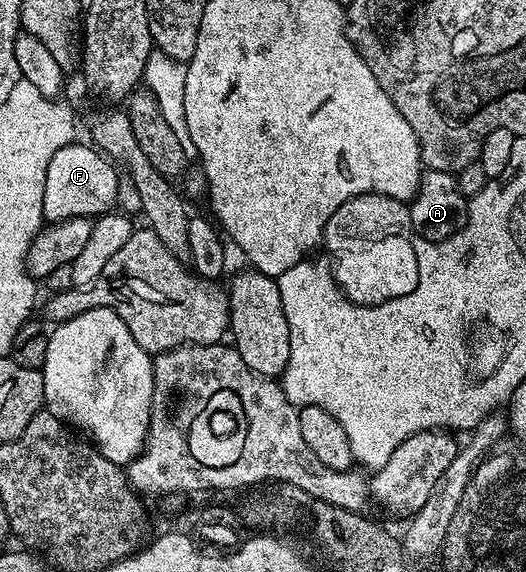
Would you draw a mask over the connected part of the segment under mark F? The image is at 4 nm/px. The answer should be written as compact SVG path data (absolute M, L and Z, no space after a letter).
M72 144L53 152L45 172L43 216L48 223L64 222L70 218L94 219L116 209L120 171L94 145Z

